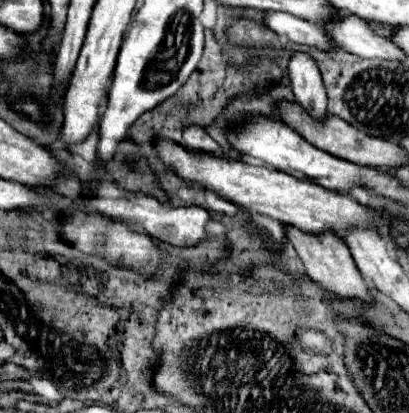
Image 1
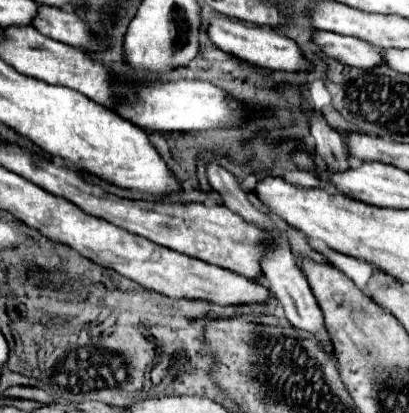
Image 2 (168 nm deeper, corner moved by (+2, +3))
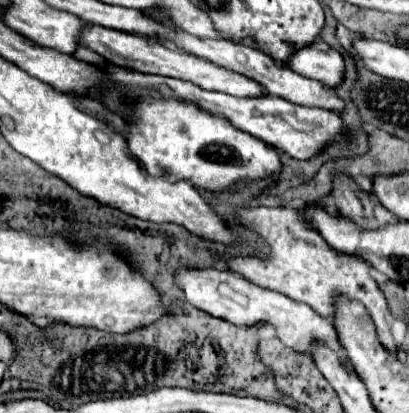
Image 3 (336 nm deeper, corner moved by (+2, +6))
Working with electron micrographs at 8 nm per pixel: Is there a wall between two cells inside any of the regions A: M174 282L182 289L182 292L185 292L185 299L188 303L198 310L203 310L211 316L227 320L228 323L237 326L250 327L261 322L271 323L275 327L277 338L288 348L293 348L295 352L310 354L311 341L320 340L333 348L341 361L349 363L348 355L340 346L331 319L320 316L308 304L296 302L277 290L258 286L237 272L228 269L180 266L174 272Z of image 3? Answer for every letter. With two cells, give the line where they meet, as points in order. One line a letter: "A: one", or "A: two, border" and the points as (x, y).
A: one

